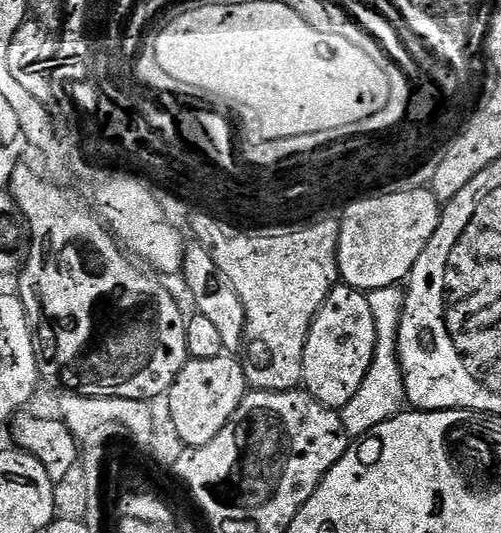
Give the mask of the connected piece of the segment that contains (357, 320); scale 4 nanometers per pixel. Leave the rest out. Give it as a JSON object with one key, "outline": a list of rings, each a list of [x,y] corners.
{"outline":[[[340,282],[327,295],[325,302],[319,307],[309,326],[303,361],[301,362],[301,374],[303,375],[301,384],[307,395],[313,397],[317,402],[321,402],[326,408],[342,410],[352,407],[356,403],[355,395],[359,391],[361,391],[360,393],[364,391],[363,383],[368,383],[369,366],[375,353],[377,326],[380,321],[377,319],[377,313],[369,310],[367,298],[368,293]]]}

